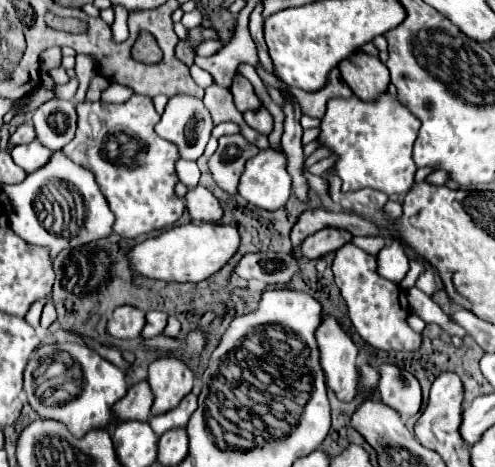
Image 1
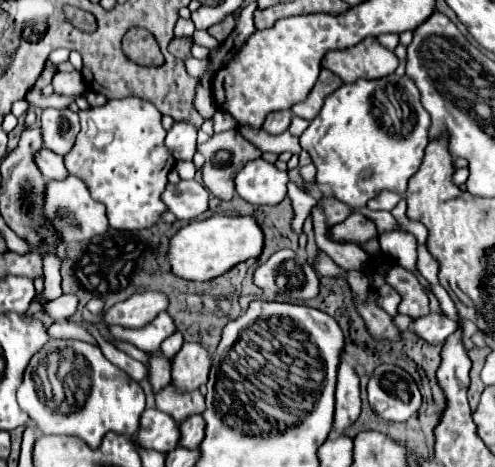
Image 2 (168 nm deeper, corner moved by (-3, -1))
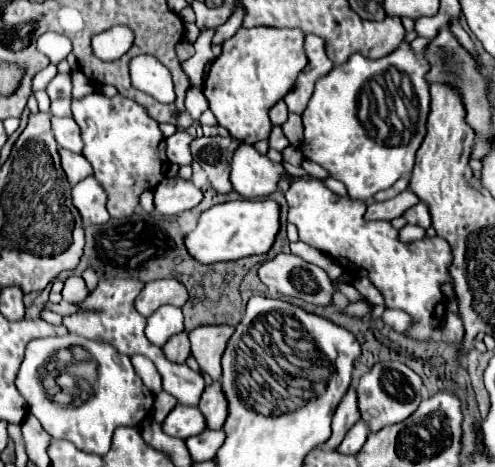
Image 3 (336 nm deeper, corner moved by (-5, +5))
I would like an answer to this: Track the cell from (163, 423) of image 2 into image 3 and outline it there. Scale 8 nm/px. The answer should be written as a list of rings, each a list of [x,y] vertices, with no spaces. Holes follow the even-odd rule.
[[[176,405],[162,423],[162,431],[178,439],[198,435],[200,431],[204,431],[204,427],[206,423],[202,421],[202,413],[198,411],[198,407],[186,407],[186,405]]]

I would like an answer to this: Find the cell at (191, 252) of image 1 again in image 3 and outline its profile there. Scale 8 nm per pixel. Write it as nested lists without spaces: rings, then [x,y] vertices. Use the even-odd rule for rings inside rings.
[[[240,199],[240,201],[220,203],[202,213],[198,227],[186,235],[184,243],[190,257],[200,261],[202,265],[236,261],[250,255],[262,255],[268,253],[280,229],[278,217],[280,217],[280,207],[272,199],[256,199],[256,201]]]

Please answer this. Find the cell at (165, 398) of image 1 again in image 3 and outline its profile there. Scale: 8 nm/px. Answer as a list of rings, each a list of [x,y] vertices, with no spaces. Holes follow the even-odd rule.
[[[204,325],[196,327],[194,331],[188,333],[190,339],[190,349],[194,359],[200,365],[200,373],[208,373],[212,381],[220,379],[220,357],[226,349],[226,341],[234,333],[234,327],[228,325]]]

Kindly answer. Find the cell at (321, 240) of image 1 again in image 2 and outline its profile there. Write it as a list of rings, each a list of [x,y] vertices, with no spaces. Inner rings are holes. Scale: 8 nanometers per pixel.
[[[352,213],[348,219],[344,219],[342,223],[334,225],[330,229],[334,241],[358,241],[358,243],[366,243],[374,237],[378,237],[376,225],[372,219],[364,217],[362,213]]]

